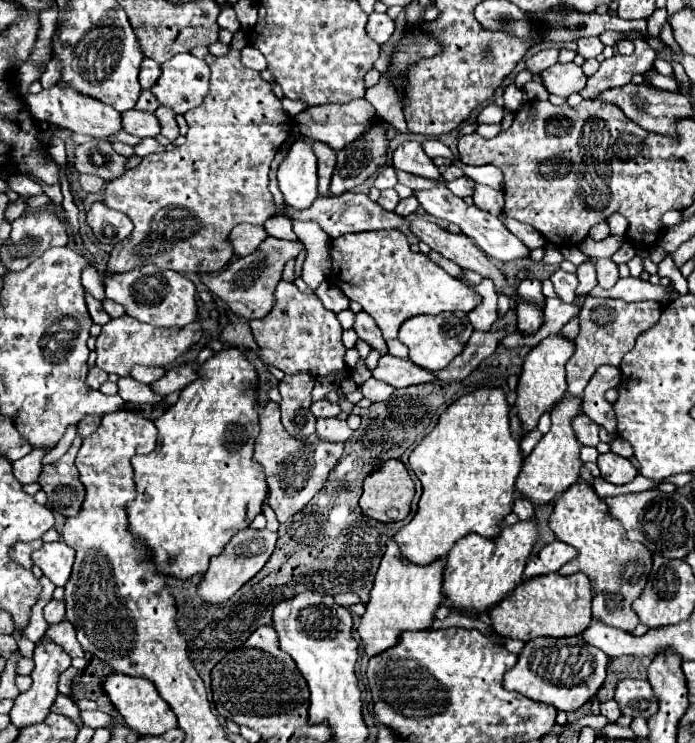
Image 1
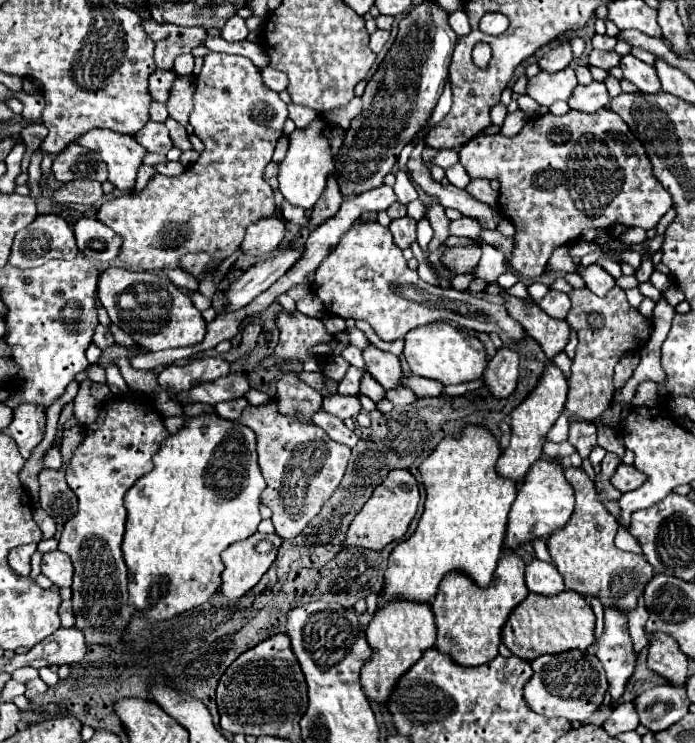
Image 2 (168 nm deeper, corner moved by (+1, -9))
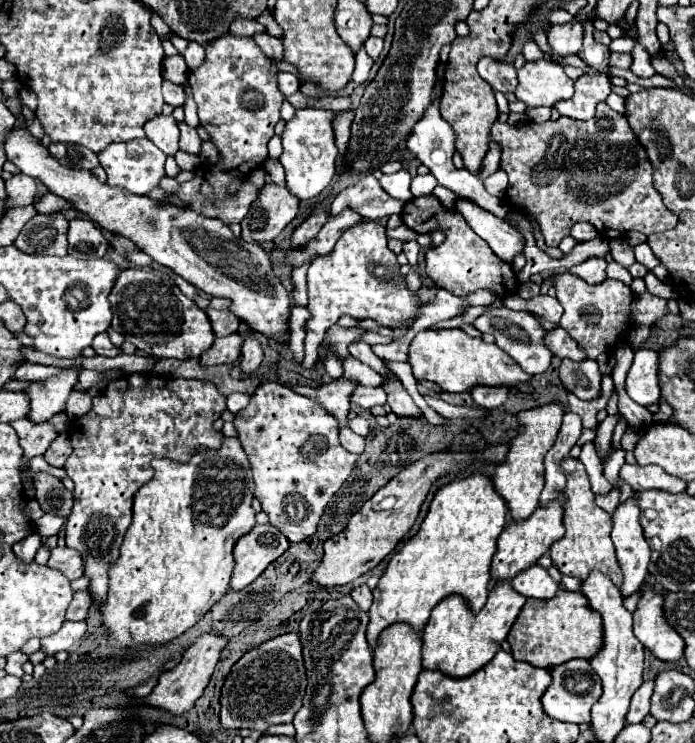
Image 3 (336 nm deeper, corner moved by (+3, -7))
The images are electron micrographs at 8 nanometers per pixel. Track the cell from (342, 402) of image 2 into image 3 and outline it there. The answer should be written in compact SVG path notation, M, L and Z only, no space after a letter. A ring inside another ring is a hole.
M358 387L352 395L352 403L360 407L374 407L374 405L386 405L386 391L382 387Z

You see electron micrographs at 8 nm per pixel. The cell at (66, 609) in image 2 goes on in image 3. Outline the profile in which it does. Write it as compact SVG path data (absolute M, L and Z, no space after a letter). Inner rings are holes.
M84 589L84 591L76 591L74 593L74 599L66 611L66 619L72 619L72 621L80 621L80 619L86 619L88 615L88 609L92 605L92 597L90 593Z

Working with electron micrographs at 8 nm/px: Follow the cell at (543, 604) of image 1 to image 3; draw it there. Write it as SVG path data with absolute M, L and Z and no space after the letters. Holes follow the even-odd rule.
M560 589L552 599L526 599L508 633L508 643L512 647L512 655L518 661L542 669L562 665L570 659L590 661L604 645L602 619L600 613L592 611L588 599L584 599L582 593Z

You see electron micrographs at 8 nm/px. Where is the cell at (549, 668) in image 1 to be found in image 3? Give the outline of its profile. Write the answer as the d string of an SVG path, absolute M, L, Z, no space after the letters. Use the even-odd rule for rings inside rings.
M572 659L568 663L562 663L560 667L552 667L550 673L552 673L552 687L548 687L542 699L546 715L576 725L590 723L590 709L602 695L600 677L596 675L596 671L592 671L590 663L586 659Z

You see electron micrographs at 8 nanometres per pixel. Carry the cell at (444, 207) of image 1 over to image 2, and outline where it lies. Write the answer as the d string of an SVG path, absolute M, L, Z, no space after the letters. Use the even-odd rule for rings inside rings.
M398 169L398 173L396 173L394 191L396 191L396 195L398 195L398 201L404 203L404 205L418 199L418 191L416 191L416 187L414 187L412 181L408 179L408 173L406 173L404 169Z

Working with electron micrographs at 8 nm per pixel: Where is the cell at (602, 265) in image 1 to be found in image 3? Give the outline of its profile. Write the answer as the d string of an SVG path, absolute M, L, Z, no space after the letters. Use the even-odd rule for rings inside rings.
M590 257L584 263L572 267L570 271L574 275L582 277L586 283L596 285L596 283L602 283L606 279L606 259L602 259L602 257Z

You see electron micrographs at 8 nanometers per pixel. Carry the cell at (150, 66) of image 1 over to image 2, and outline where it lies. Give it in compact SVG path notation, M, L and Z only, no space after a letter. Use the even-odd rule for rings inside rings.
M156 69L156 71L150 75L148 91L150 91L150 95L152 95L154 101L160 101L160 103L166 101L174 77L176 77L174 71L160 71L160 69Z

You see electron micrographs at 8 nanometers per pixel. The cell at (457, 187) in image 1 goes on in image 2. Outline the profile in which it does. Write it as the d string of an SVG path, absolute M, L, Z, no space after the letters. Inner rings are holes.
M478 179L478 181L470 181L470 185L466 187L466 191L478 199L480 203L486 203L486 205L496 205L498 201L498 191L492 191L490 189L490 181L488 179Z

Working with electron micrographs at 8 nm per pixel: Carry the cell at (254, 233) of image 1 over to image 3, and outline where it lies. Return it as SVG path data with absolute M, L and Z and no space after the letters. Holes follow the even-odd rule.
M268 183L268 185L260 187L258 201L252 203L246 219L240 223L242 239L254 241L254 243L272 241L296 217L298 207L300 207L300 199L294 197L286 185ZM256 213L264 215L266 223L262 227L254 219Z

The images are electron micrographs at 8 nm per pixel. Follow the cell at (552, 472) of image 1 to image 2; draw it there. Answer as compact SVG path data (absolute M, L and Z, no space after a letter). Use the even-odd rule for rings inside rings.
M538 459L518 483L518 495L512 503L508 517L508 531L504 547L518 549L520 543L532 541L534 537L548 537L554 529L566 525L574 511L574 489L564 477L564 467L552 459Z

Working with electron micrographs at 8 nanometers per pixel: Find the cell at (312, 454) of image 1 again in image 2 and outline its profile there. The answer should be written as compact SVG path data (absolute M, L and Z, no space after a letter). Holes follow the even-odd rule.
M274 401L246 407L236 421L242 421L256 433L258 465L268 483L262 491L262 503L272 509L276 535L292 539L318 515L324 501L340 485L350 459L350 449L330 441L330 437L326 437L326 433L314 423L302 423L296 417L280 415Z

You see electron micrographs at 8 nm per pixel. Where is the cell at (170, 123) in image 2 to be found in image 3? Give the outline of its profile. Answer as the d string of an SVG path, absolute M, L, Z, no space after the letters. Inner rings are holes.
M180 123L180 149L186 151L186 153L192 153L192 155L200 155L200 145L202 145L202 139L198 137L196 129L188 127L186 123Z

